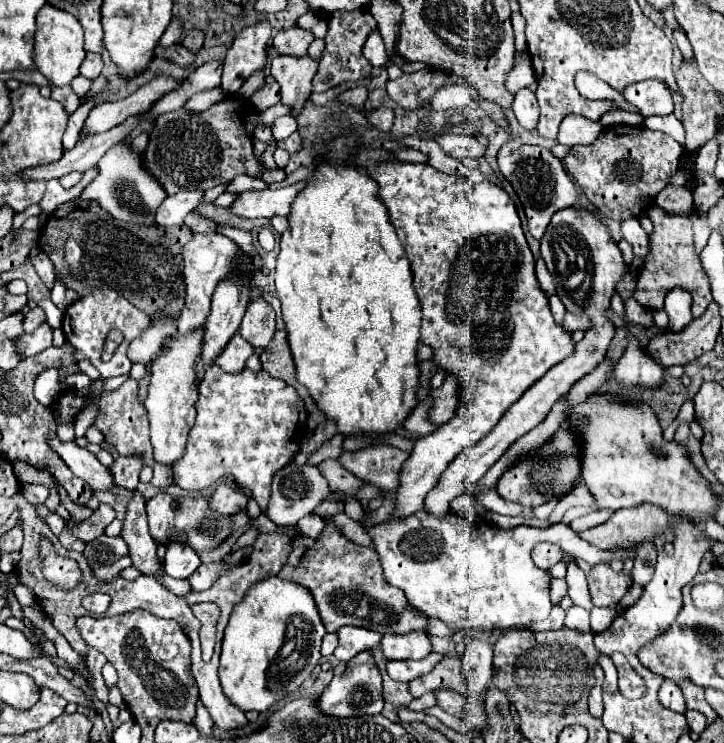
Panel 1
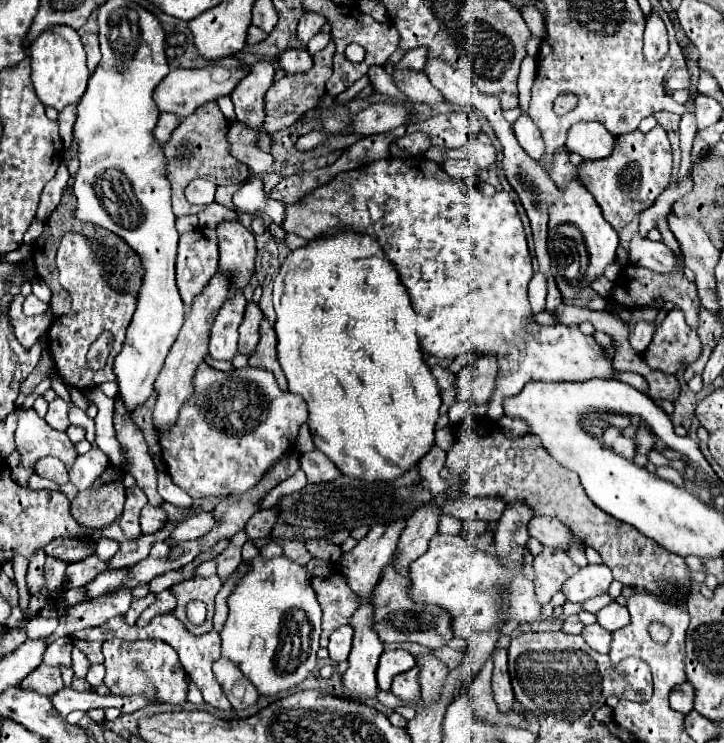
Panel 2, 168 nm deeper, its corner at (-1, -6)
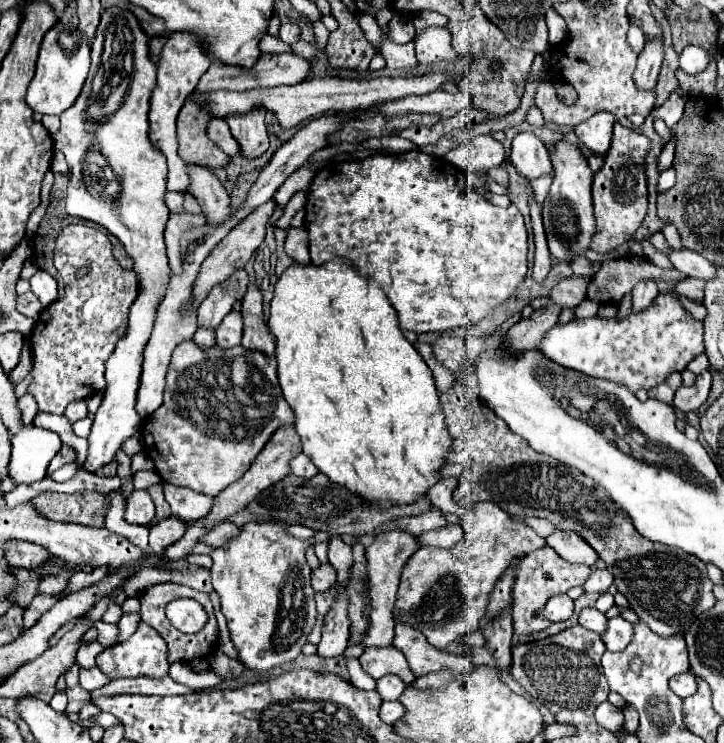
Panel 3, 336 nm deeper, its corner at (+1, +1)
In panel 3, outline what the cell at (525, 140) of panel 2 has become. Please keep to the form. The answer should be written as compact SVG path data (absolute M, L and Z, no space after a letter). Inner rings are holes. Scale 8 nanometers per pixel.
M520 132L514 136L510 164L528 182L552 172L552 162L546 144L532 132Z

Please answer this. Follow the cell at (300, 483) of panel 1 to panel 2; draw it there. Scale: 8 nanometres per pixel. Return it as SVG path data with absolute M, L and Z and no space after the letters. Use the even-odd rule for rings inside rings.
M276 507L256 511L256 515L252 515L252 519L246 523L246 533L250 539L268 537L278 521L280 521L280 515L276 515Z

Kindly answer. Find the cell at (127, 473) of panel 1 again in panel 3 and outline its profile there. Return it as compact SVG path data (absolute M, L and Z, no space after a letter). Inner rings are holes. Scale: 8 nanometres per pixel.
M40 492L30 500L30 504L48 520L100 528L106 510L106 496L98 492Z

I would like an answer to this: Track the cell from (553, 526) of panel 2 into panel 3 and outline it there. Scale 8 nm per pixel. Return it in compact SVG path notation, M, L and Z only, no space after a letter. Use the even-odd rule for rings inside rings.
M556 530L552 536L546 538L546 542L568 562L594 566L598 560L598 554L594 552L594 548L590 548L590 544L586 544L576 532Z

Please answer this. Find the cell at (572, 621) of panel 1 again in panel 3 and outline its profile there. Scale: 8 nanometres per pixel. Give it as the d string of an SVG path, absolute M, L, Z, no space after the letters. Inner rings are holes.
M620 616L608 620L608 630L602 636L608 650L622 650L630 644L632 638L634 638L634 626Z

